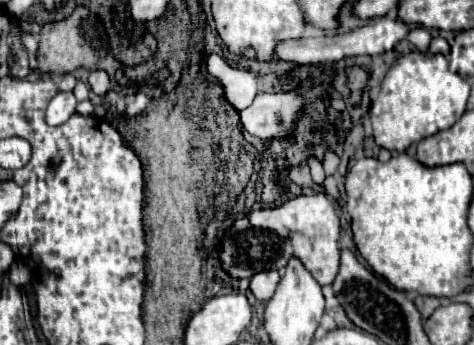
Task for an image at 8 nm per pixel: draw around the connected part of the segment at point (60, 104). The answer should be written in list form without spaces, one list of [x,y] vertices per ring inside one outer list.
[[[58,93],[46,109],[46,123],[52,127],[62,125],[74,115],[74,109],[76,109],[74,93]]]

